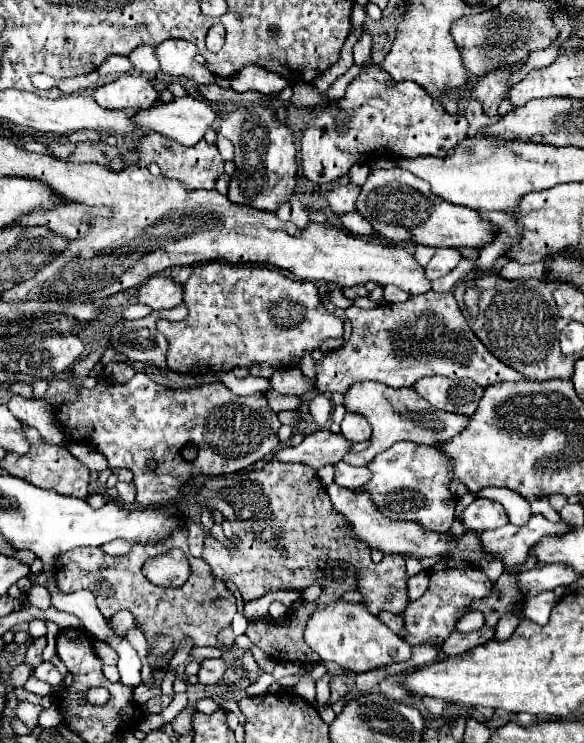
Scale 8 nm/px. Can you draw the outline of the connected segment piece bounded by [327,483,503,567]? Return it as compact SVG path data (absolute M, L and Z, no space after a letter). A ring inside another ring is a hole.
M331 483L327 487L327 495L333 503L333 511L343 515L345 525L351 529L353 537L359 543L367 543L369 549L377 549L383 555L401 555L401 557L415 557L415 559L423 559L423 557L445 557L457 563L473 563L473 565L481 565L481 563L491 563L491 561L503 561L497 555L491 555L483 549L483 543L479 539L479 535L475 531L465 531L463 535L451 535L451 533L437 533L437 531L429 531L425 527L421 527L415 521L397 521L397 519L387 519L385 515L379 513L379 509L375 507L373 499L369 493L365 491L355 491L349 487L339 487L337 483Z

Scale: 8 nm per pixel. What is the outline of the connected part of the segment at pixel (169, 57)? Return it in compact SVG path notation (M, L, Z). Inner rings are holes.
M171 39L157 45L157 57L165 73L189 77L199 85L213 83L213 75L207 71L207 67L195 61L197 53L197 47L185 39Z

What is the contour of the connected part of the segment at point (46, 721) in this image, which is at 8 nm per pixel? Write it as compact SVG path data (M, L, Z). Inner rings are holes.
M47 709L39 715L39 725L41 727L55 727L63 723L63 713L59 709Z

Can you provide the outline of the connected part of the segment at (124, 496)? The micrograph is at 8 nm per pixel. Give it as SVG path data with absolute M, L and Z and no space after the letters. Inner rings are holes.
M117 483L117 493L119 493L119 501L129 505L135 501L135 487L133 483Z

